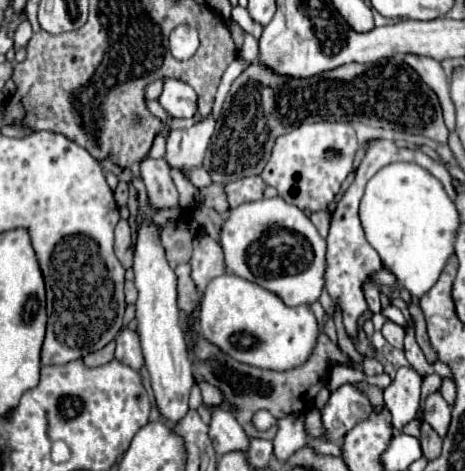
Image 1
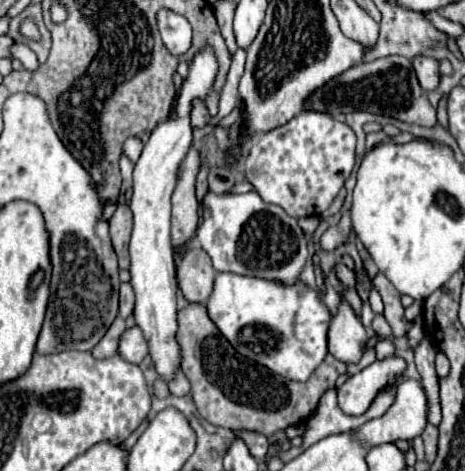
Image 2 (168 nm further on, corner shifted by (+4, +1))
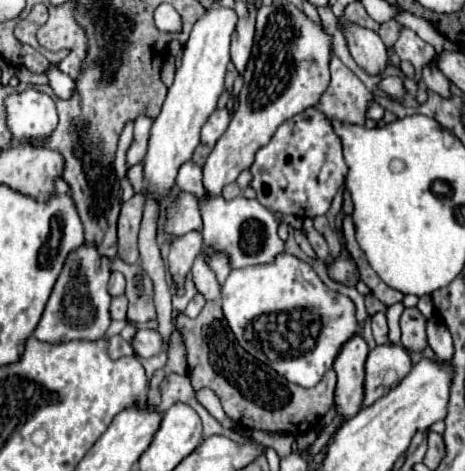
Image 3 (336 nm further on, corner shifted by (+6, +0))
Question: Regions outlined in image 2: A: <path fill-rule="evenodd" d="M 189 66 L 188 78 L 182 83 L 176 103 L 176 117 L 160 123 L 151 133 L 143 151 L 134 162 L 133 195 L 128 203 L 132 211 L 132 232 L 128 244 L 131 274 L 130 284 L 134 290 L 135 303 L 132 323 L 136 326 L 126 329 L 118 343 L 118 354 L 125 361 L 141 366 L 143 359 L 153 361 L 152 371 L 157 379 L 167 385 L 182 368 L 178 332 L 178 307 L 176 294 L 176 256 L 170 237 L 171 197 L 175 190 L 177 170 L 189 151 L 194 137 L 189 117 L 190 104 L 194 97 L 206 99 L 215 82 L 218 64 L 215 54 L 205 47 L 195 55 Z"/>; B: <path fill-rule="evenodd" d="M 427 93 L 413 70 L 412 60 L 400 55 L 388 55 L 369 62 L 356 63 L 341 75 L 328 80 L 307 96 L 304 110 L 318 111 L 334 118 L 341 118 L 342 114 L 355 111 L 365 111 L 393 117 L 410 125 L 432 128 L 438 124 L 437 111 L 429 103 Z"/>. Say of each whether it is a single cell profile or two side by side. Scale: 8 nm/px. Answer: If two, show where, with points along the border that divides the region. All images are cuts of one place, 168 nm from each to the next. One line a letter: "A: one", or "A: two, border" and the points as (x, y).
A: two, border (135, 326), (142, 333), (142, 337), (147, 345), (148, 359)
B: one

